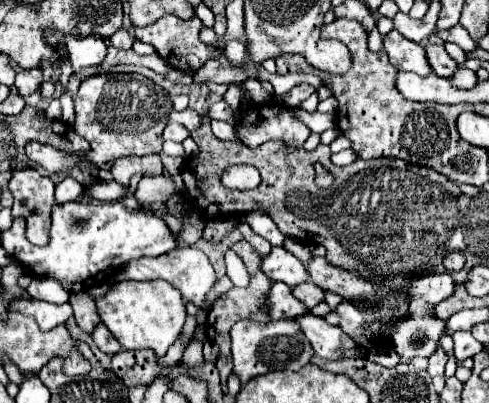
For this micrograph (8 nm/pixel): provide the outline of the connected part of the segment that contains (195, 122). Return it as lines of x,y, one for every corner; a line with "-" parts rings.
193,109
173,111
173,113
169,115
169,119
171,119
171,121
177,121
177,123
181,123
181,125
185,125
189,131
201,127
201,115
199,115
197,111
193,111

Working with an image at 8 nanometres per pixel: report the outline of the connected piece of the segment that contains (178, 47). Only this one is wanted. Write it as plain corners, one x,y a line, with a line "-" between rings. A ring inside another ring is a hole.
167,15
163,19
159,19
155,25
147,25
147,27
135,27
135,37
139,41
151,43
157,53
173,67
173,69
181,69
187,73
195,73
205,61
209,59
221,59
221,53
215,49
209,49
209,45
205,45
203,41
199,41
199,31
201,31
203,23
199,17
193,17
189,21
183,21
179,17

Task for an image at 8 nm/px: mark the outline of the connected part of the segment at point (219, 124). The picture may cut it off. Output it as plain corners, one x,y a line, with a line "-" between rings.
211,121
211,129
213,129
213,133
219,137
219,139
237,139
235,137
235,129
233,129
233,125
229,125
229,123
223,123
223,121

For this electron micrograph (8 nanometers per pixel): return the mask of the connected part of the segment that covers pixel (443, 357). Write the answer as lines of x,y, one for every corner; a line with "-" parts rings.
439,345
439,347
437,347
437,351
435,351
435,355
429,359
427,373
429,373
431,377
435,377
435,375
443,375
445,363
447,363
447,353
445,353
445,351
443,351
443,347

